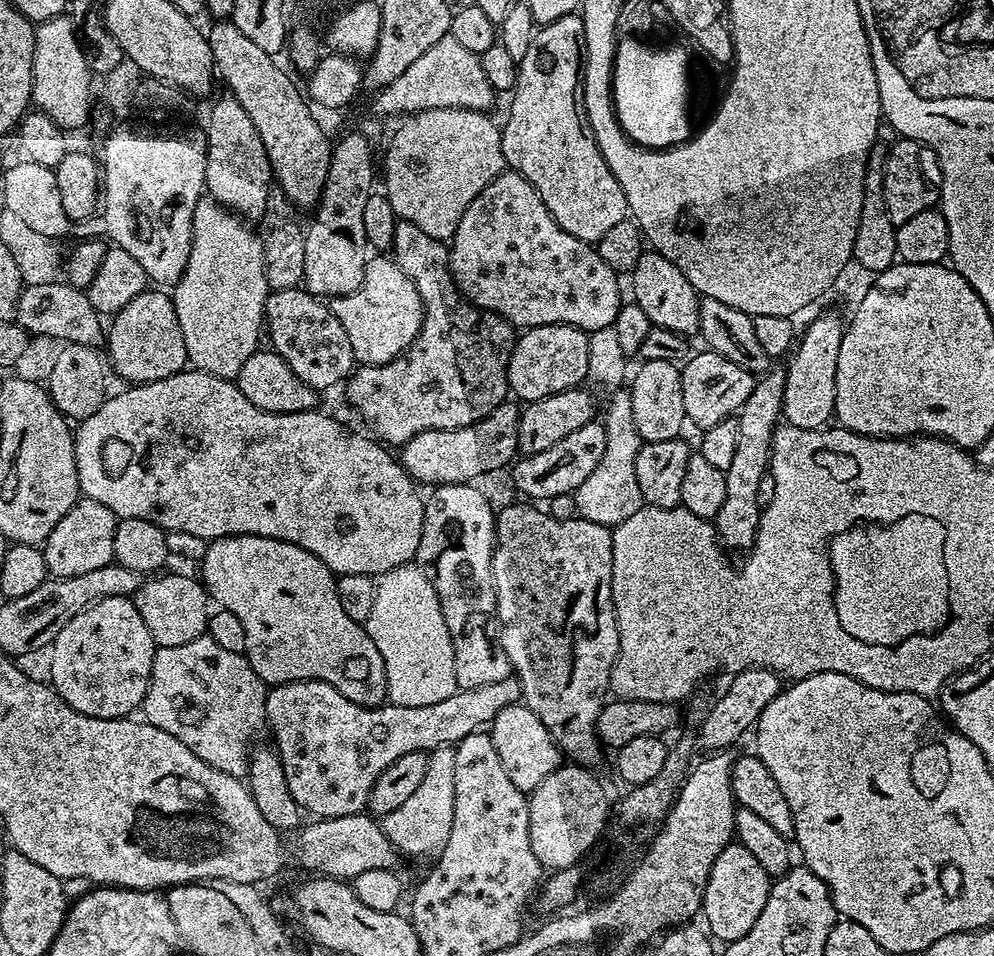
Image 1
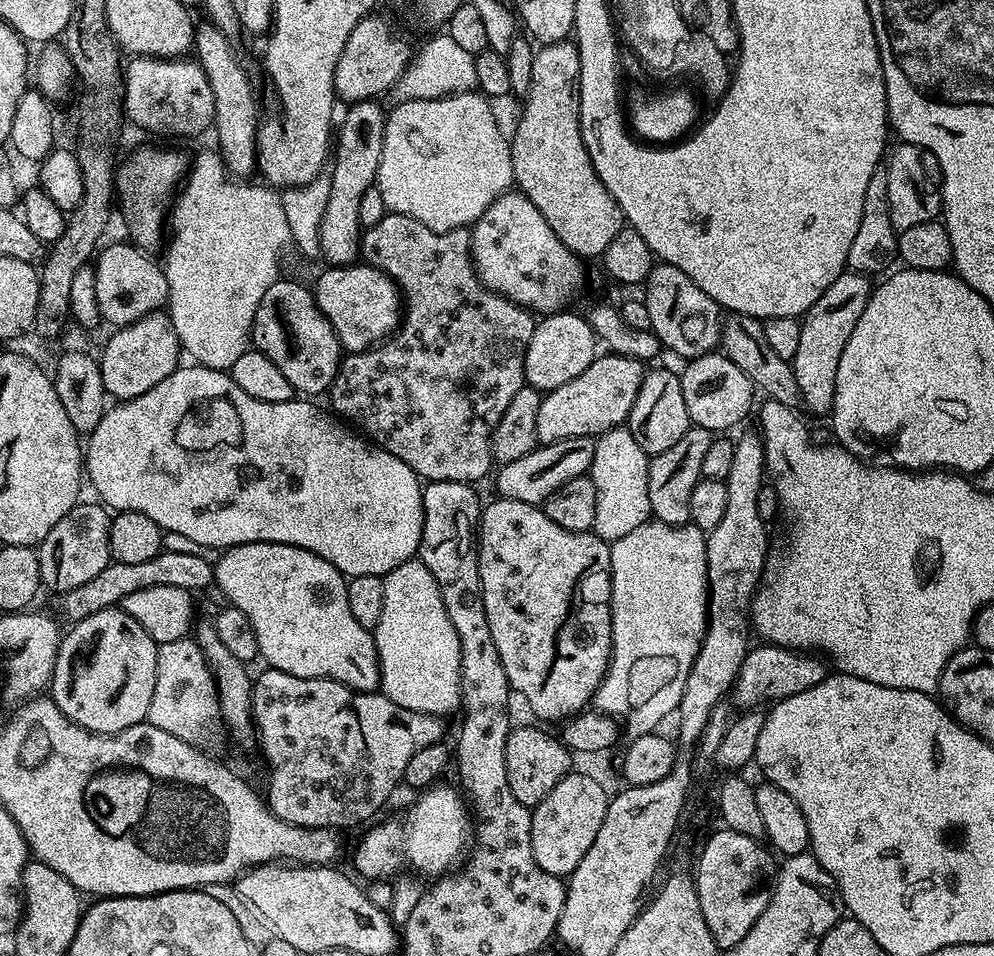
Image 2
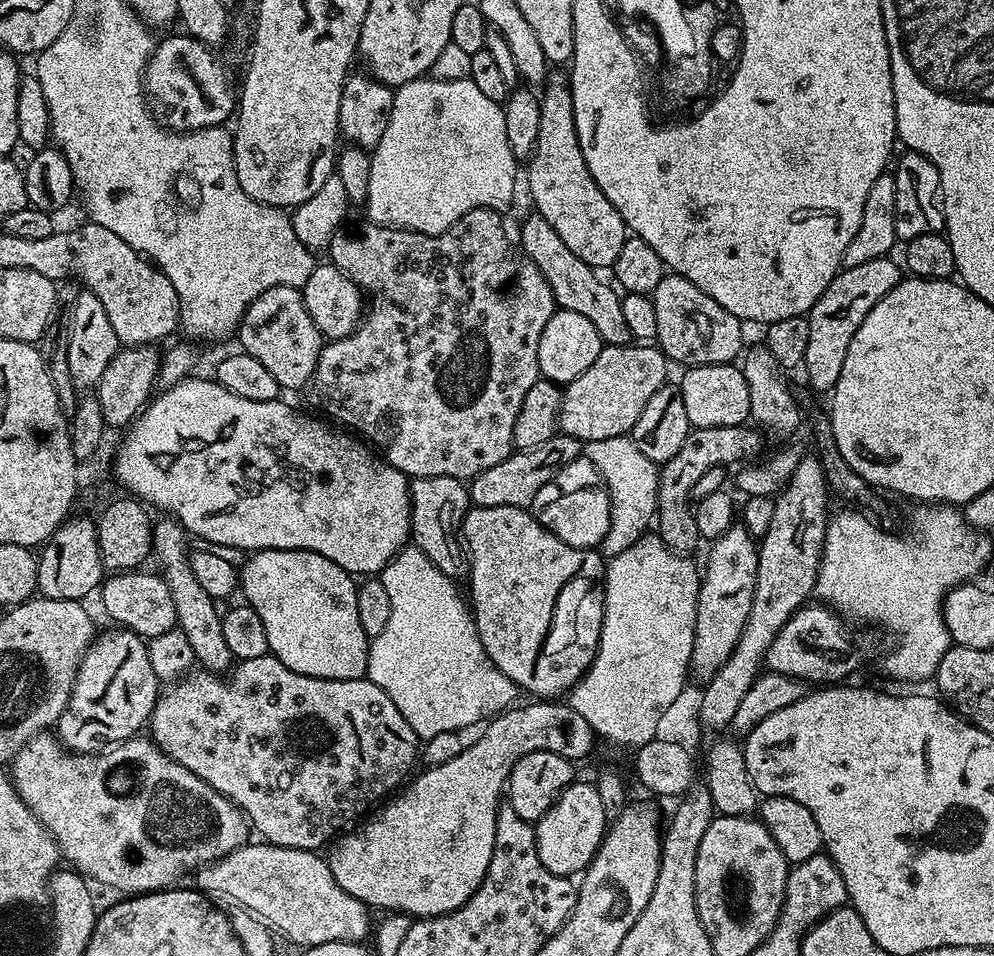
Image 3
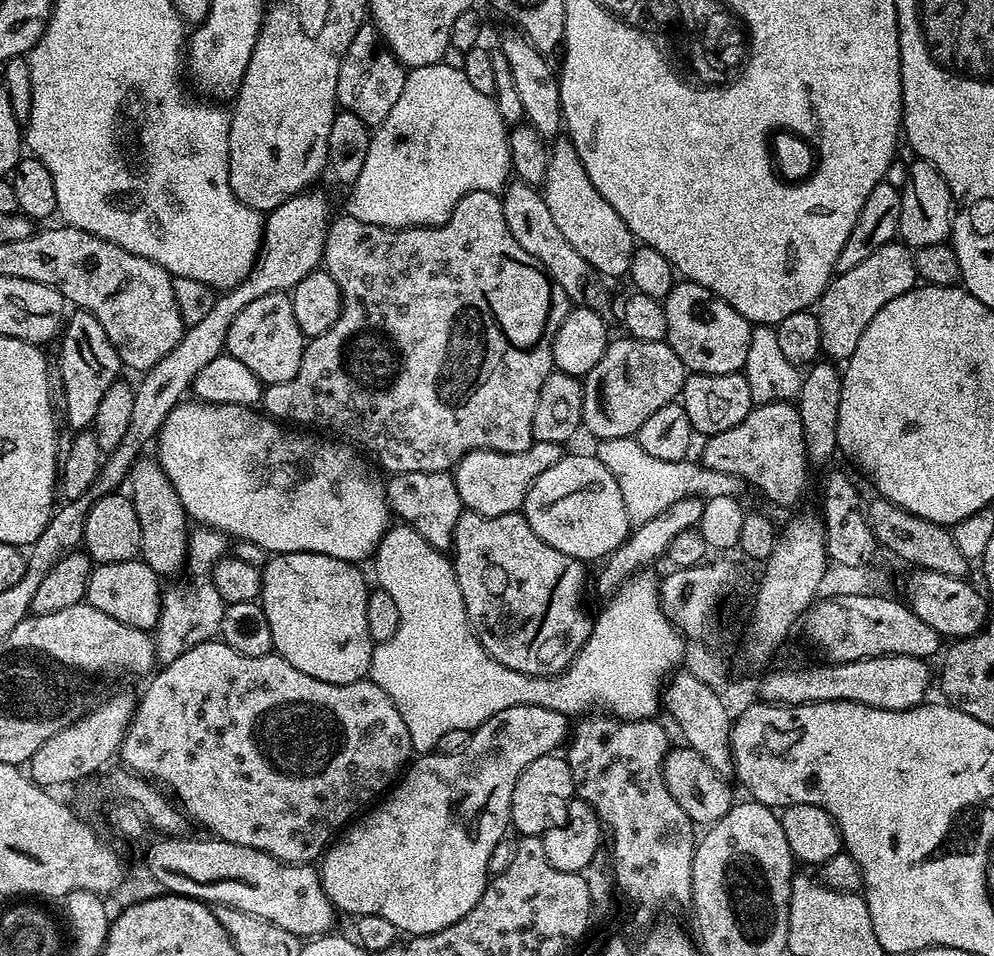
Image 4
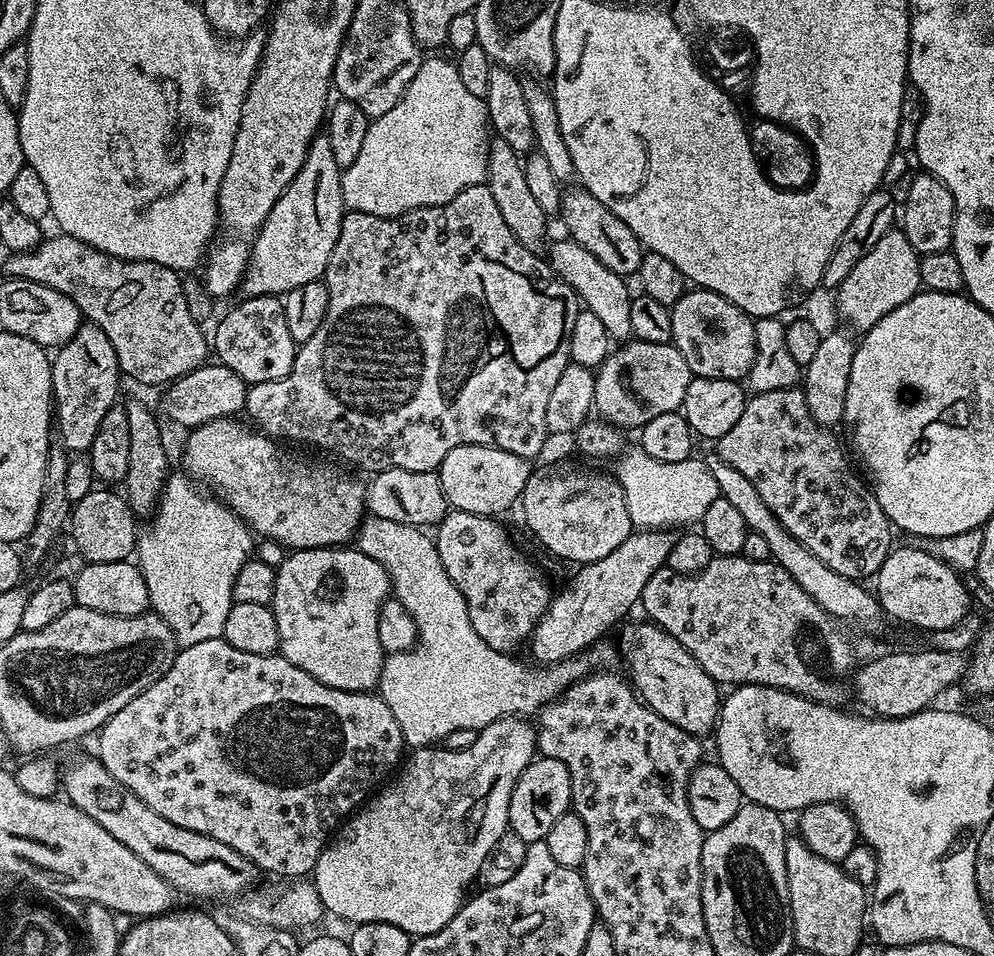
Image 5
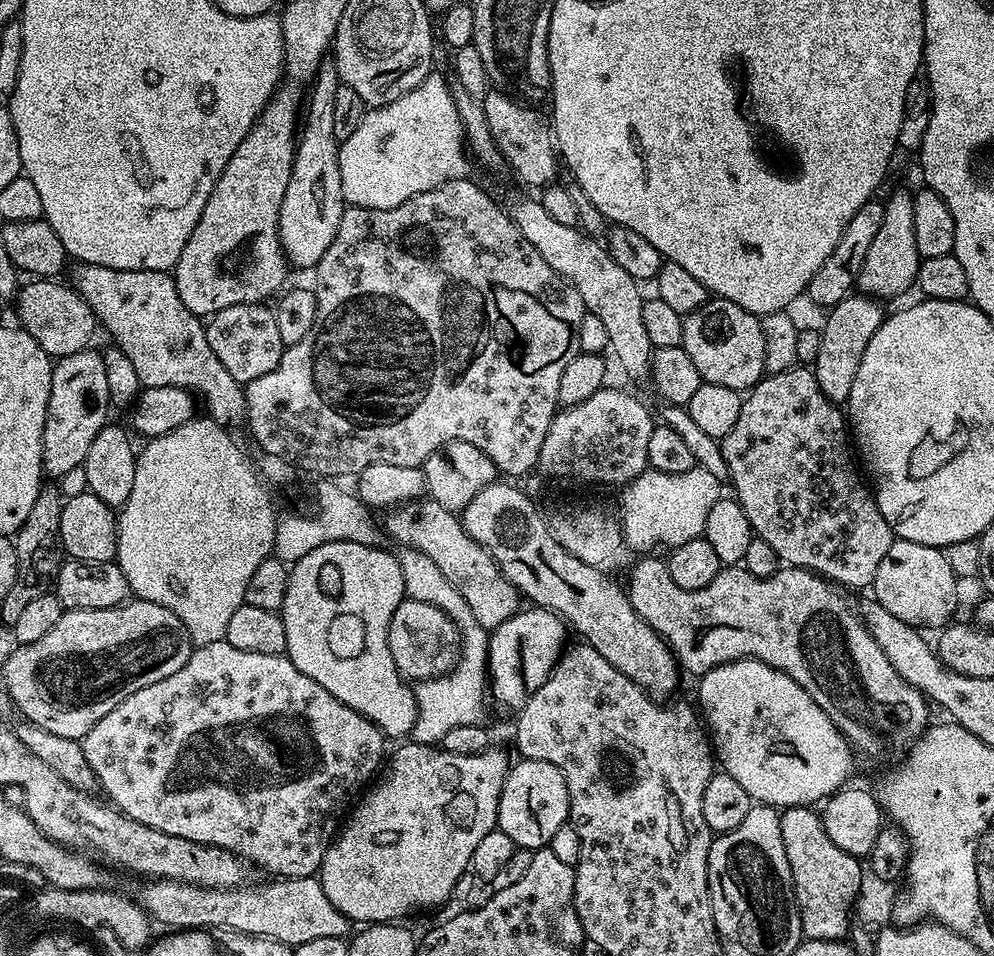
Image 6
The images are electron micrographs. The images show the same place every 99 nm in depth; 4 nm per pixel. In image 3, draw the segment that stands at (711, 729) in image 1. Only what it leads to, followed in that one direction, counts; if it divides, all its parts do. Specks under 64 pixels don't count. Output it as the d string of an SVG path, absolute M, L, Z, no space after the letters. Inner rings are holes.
M805 604L788 619L782 630L778 630L774 642L770 642L770 650L766 650L764 655L764 668L770 672L793 676L812 686L832 686L847 681L844 679L867 658L872 648L872 640L866 633L856 632L852 636L847 626L836 609L827 604Z

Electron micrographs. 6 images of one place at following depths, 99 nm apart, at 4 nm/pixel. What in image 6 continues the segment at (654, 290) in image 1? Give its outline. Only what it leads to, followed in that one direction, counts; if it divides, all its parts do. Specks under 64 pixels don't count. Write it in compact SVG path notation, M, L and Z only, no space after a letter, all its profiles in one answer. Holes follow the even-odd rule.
M710 298L698 310L684 317L681 345L690 354L701 381L747 393L765 375L766 342L762 338L760 317L734 306L734 302Z

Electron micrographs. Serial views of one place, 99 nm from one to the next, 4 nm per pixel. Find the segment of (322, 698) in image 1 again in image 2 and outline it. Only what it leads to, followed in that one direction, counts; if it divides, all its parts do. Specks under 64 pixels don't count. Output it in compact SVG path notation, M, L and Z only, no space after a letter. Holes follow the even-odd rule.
M265 667L264 673L255 677L252 685L252 717L256 719L256 735L258 737L258 748L264 751L264 760L268 763L268 792L266 791L266 803L268 809L282 822L290 822L294 826L303 828L331 828L341 830L340 828L352 828L355 824L360 824L363 820L371 821L376 811L383 806L388 800L388 795L404 779L404 771L414 758L426 746L434 746L441 743L444 737L445 721L438 716L430 714L418 714L414 710L406 710L390 698L381 694L379 691L374 692L355 692L352 688L347 688L344 684L339 684L336 680L319 680L318 678L298 678L294 674L286 674L277 668Z

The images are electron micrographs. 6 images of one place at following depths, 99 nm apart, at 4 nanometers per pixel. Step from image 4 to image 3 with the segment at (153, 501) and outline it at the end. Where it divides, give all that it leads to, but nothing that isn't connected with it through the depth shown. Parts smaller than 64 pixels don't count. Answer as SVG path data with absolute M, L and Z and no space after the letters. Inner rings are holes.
M160 518L152 525L152 556L160 563L159 571L164 577L166 586L170 586L170 598L174 598L174 610L178 630L186 634L190 642L192 659L203 671L224 674L233 667L234 658L230 654L230 646L226 646L226 637L222 634L222 612L217 601L202 590L198 578L194 578L194 570L188 557L189 533L184 531L179 520Z

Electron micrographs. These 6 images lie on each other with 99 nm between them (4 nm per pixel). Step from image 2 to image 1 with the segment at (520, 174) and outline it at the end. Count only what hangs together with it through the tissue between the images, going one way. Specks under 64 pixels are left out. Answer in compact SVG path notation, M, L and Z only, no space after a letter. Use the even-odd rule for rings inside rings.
M583 15L563 16L549 24L539 25L525 56L518 61L516 87L510 93L512 105L508 108L504 124L502 120L500 141L505 165L511 171L522 174L522 178L538 190L538 198L546 202L546 210L554 222L558 222L566 234L574 234L574 238L595 245L602 234L608 233L616 223L629 219L630 213L626 194L622 186L618 186L618 178L614 178L610 166L606 166L606 158L602 158L602 150L598 150L594 130L588 121L584 105L585 63Z

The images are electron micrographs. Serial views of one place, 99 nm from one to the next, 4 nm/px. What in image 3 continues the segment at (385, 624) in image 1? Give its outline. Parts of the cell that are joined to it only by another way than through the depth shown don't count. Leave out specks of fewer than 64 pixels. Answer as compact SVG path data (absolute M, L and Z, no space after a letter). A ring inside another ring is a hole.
M415 546L401 548L378 578L382 586L386 586L390 598L390 622L386 622L382 634L371 637L366 676L380 687L394 706L398 706L398 714L410 722L417 738L427 742L438 734L460 732L517 703L517 686L509 676L498 671L485 654L469 605L456 589L459 588L457 581L442 574L442 570L426 558L424 551Z

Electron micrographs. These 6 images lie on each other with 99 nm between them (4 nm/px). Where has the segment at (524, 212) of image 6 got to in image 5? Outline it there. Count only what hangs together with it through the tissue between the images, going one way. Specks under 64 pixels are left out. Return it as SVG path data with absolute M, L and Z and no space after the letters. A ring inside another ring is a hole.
M570 238L563 239L554 241L552 249L550 249L550 244L546 252L548 263L552 265L557 276L575 290L586 311L596 315L602 322L602 326L606 326L608 335L612 337L613 341L627 341L632 336L630 306L633 293L628 292L629 281L623 276L614 274L614 270L609 270L607 266L602 266L602 262L598 262L598 258L594 258L594 254L590 254L590 250L586 250L586 246L578 246L578 242L574 242Z

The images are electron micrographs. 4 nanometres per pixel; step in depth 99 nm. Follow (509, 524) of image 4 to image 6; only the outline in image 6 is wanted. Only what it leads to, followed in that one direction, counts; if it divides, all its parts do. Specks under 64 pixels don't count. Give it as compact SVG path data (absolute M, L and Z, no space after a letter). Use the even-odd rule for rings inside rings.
M430 498L423 502L401 504L389 511L382 528L400 543L400 546L416 548L426 558L431 558L450 578L452 585L466 598L466 606L478 618L478 622L486 629L494 629L513 616L522 604L522 597L516 587L509 582L496 565L494 558L474 540L464 529L461 517L455 512L447 512Z

